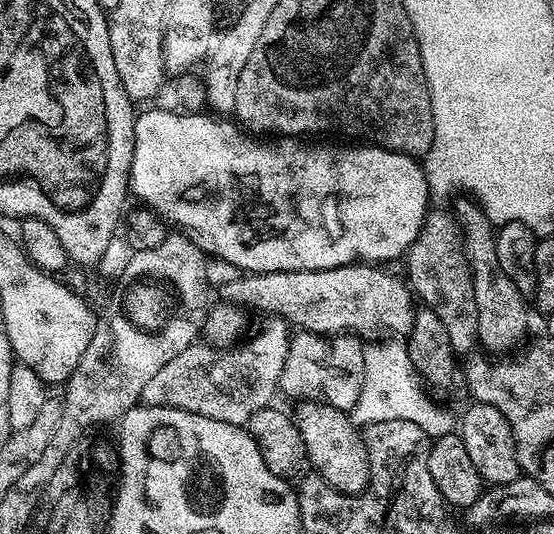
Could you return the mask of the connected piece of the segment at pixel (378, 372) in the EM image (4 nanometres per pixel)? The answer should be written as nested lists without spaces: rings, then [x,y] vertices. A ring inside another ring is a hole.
[[[383,339],[370,344],[365,351],[363,387],[359,399],[349,411],[353,424],[364,427],[371,423],[392,419],[407,419],[418,423],[431,439],[450,433],[455,427],[455,417],[427,398],[426,388],[413,370],[408,348],[397,339]]]

